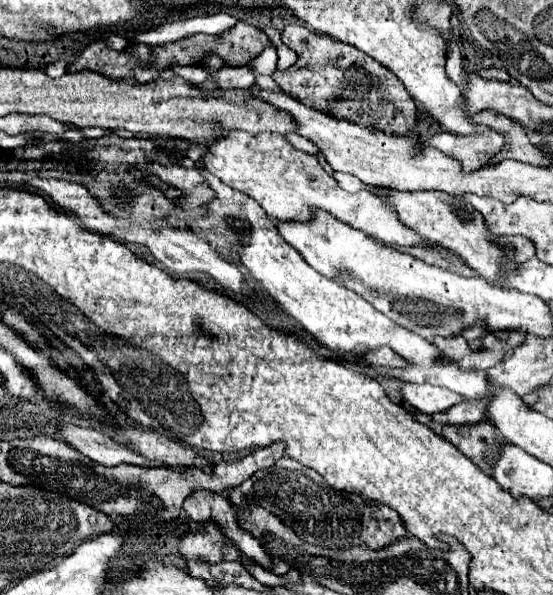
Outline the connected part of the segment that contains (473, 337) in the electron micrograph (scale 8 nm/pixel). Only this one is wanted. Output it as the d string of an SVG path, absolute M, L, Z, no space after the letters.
M479 320L477 324L471 324L469 328L465 328L465 330L461 332L461 336L465 336L465 340L467 340L467 344L469 344L471 350L479 350L479 348L481 348L481 338L483 338L487 332L489 332L487 324L485 324L483 320Z

